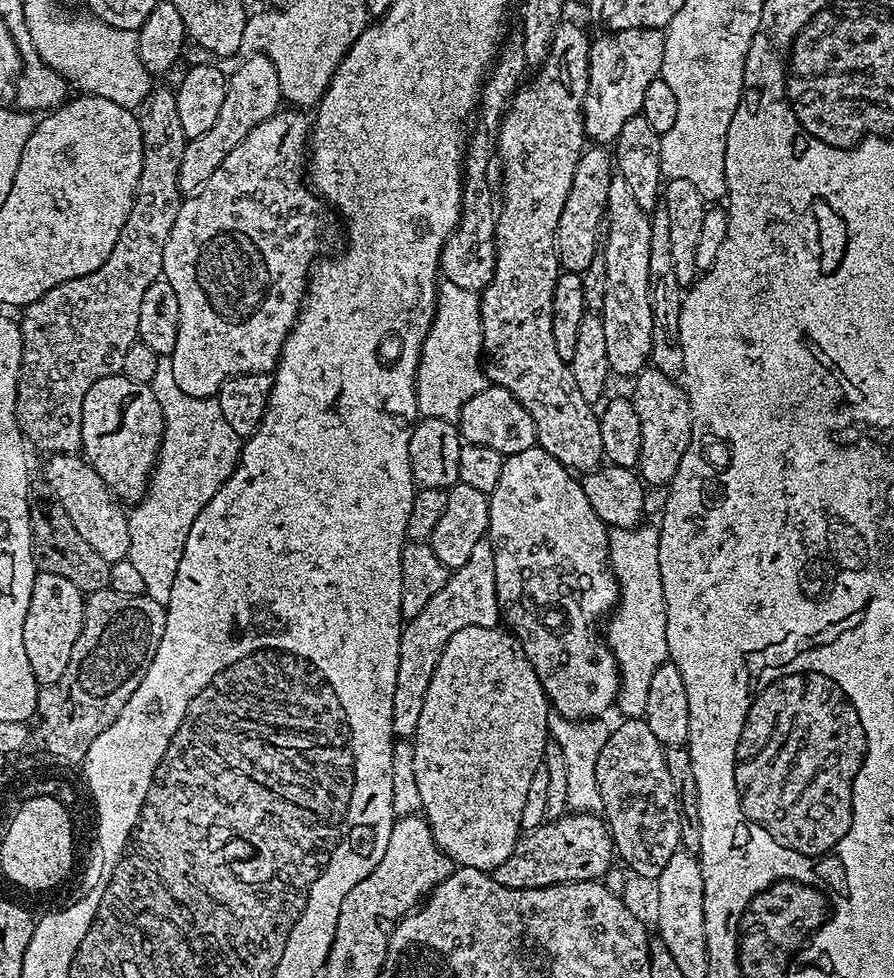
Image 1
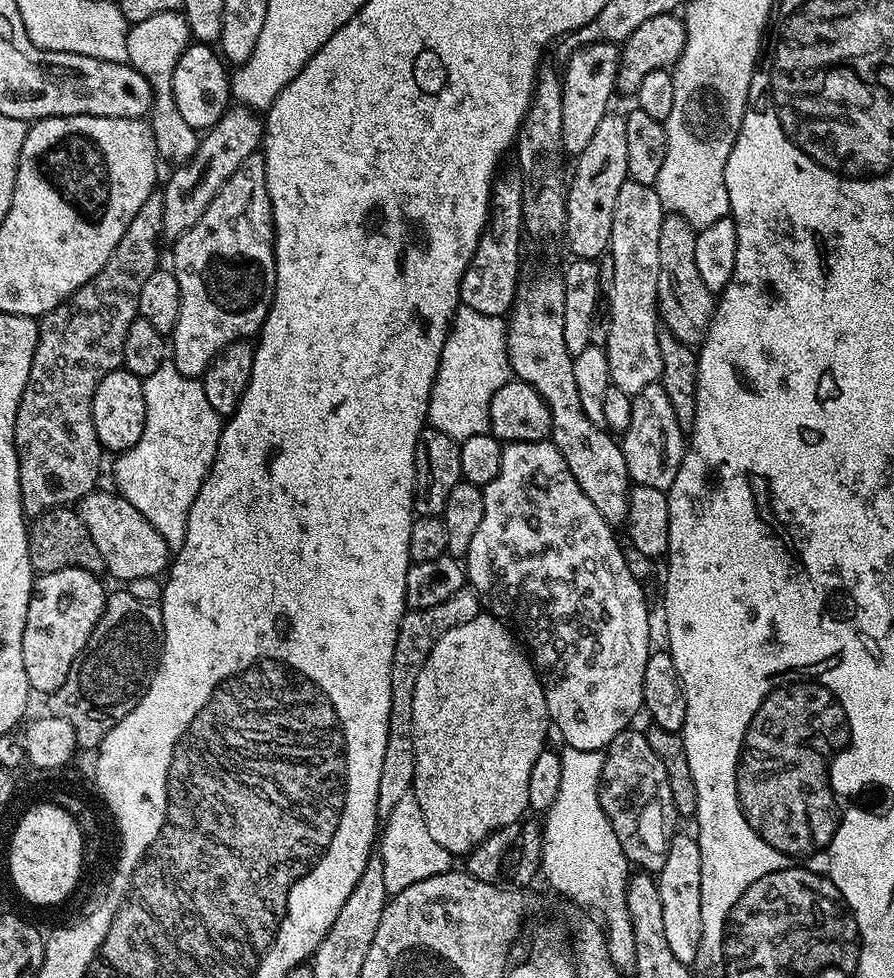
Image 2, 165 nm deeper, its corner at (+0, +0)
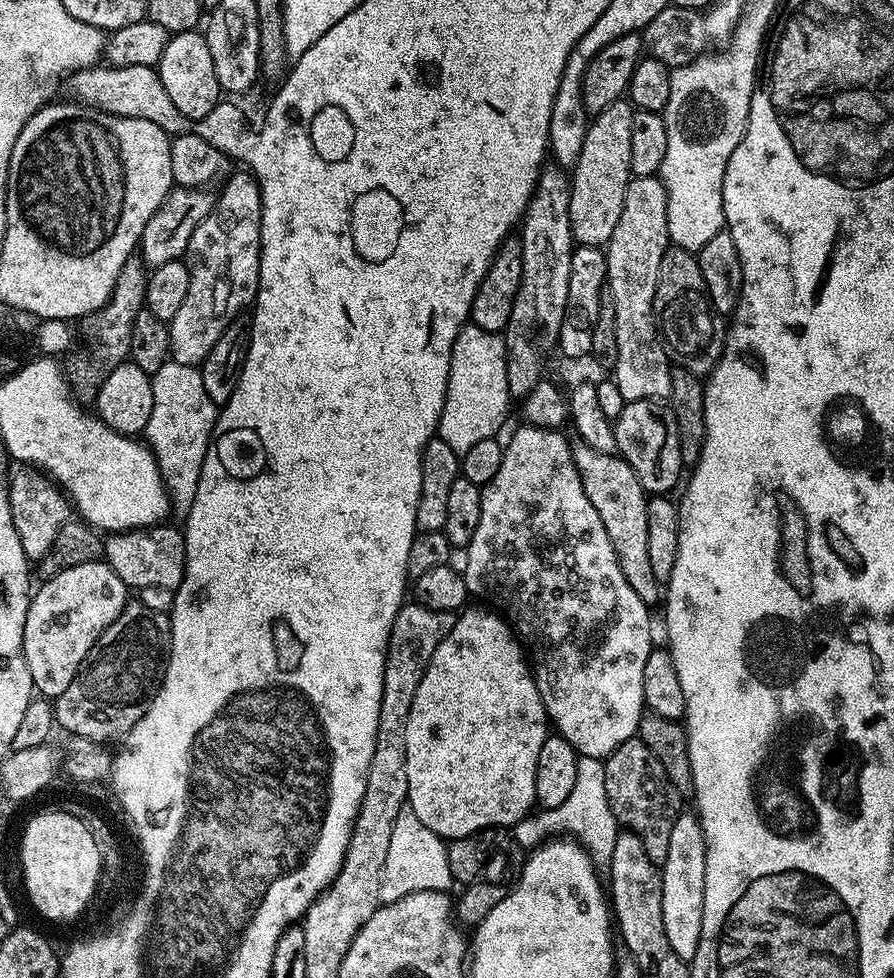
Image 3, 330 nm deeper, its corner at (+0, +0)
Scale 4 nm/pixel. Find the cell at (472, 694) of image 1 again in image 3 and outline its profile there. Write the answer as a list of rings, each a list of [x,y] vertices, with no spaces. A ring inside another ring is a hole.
[[[465,607],[453,619],[438,650],[434,650],[406,722],[406,804],[442,838],[497,830],[508,823],[515,826],[525,819],[536,804],[536,756],[546,735],[544,703],[536,692],[529,661],[520,660],[521,641],[511,627],[504,628],[503,619],[496,620],[495,611],[472,607]]]

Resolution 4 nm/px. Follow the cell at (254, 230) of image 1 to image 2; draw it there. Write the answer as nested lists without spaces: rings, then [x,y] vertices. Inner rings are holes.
[[[263,155],[246,158],[230,178],[214,194],[214,202],[206,206],[206,214],[186,230],[171,245],[170,270],[178,278],[180,309],[176,329],[170,334],[170,360],[184,376],[203,377],[210,362],[226,346],[236,340],[255,337],[266,322],[266,314],[272,305],[276,281],[276,255],[272,225],[272,203],[266,190],[266,166]]]

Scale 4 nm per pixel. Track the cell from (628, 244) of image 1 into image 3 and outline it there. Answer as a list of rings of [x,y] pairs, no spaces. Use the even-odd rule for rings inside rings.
[[[659,175],[632,176],[626,186],[622,214],[618,214],[618,226],[614,226],[614,234],[606,245],[607,286],[614,296],[614,323],[618,338],[618,362],[614,369],[614,379],[618,390],[622,390],[625,402],[664,402],[671,394],[673,369],[667,351],[658,339],[656,318],[652,314],[662,254],[670,247],[667,205],[668,192]]]

